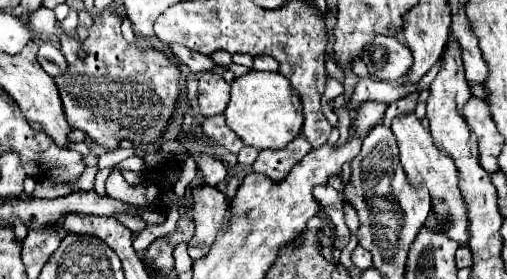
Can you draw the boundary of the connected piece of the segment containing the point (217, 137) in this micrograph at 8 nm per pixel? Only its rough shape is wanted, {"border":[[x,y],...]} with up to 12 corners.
{"border":[[222,114],[206,118],[202,132],[210,142],[238,154],[242,140]]}

